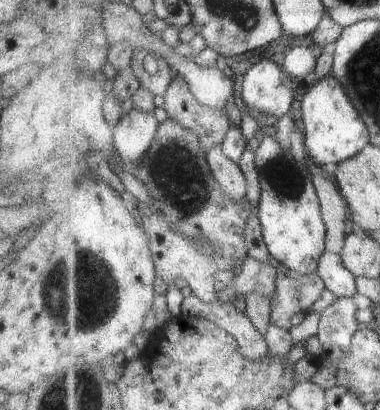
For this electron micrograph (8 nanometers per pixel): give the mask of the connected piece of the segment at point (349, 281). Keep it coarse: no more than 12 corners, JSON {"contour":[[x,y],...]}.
{"contour":[[326,251],[319,273],[339,298],[353,296],[357,276],[341,254]]}

